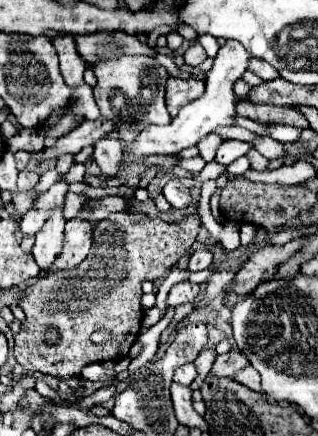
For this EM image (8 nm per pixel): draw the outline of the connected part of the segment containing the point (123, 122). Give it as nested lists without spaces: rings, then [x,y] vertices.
[[[127,57],[99,61],[93,67],[97,75],[97,85],[93,89],[95,101],[101,109],[101,115],[115,123],[115,131],[123,143],[123,153],[129,151],[129,143],[135,141],[135,135],[147,125],[167,125],[171,121],[165,109],[165,83],[169,79],[165,67],[161,67],[153,57]]]

